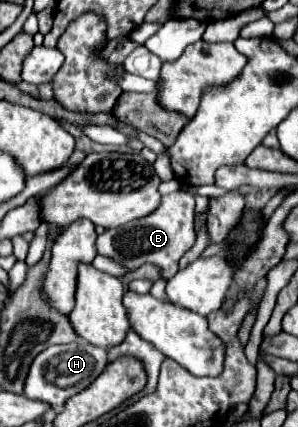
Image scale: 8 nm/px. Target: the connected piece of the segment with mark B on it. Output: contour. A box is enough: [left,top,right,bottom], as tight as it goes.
[97,192,195,280]

